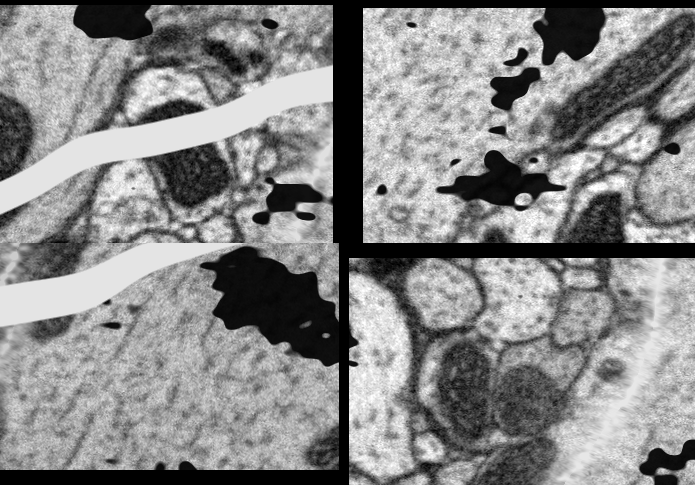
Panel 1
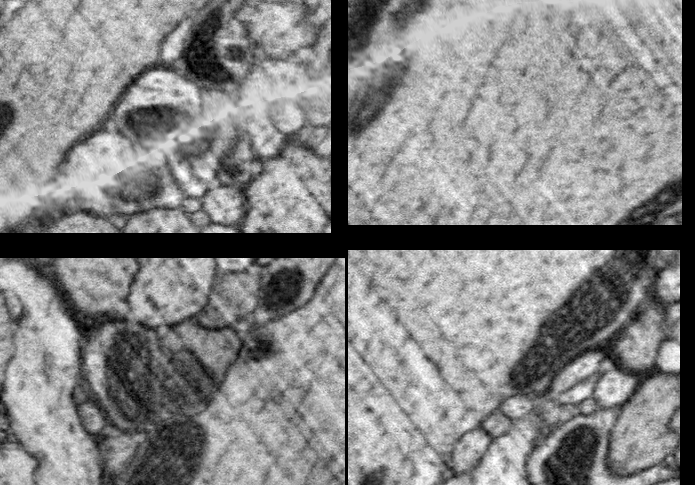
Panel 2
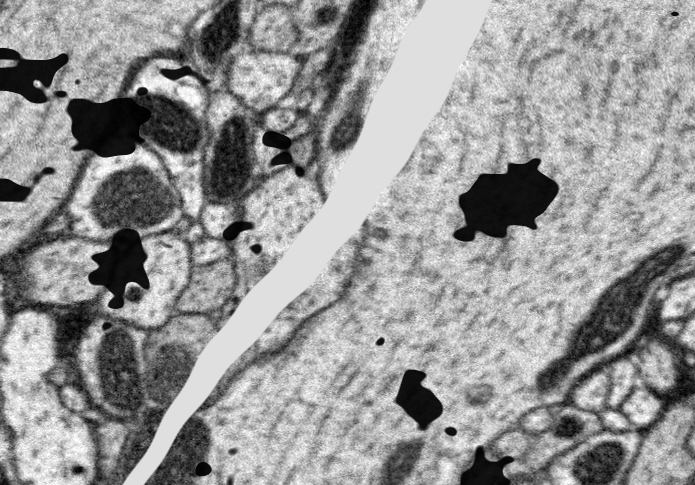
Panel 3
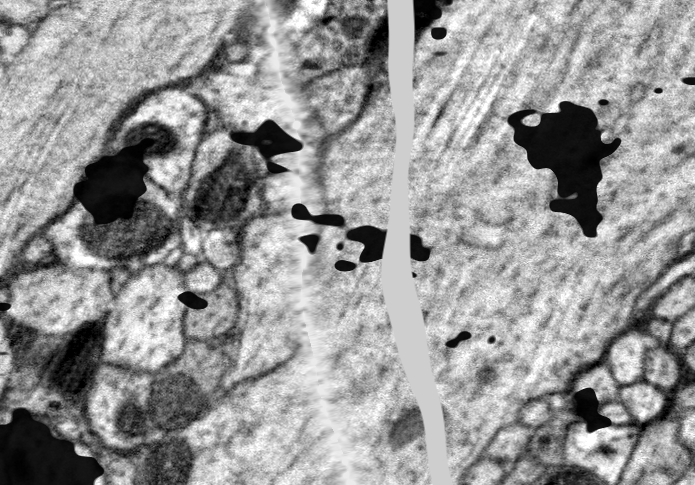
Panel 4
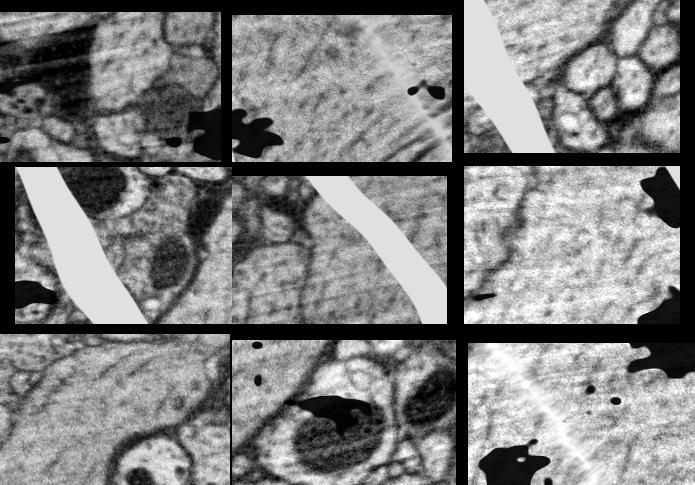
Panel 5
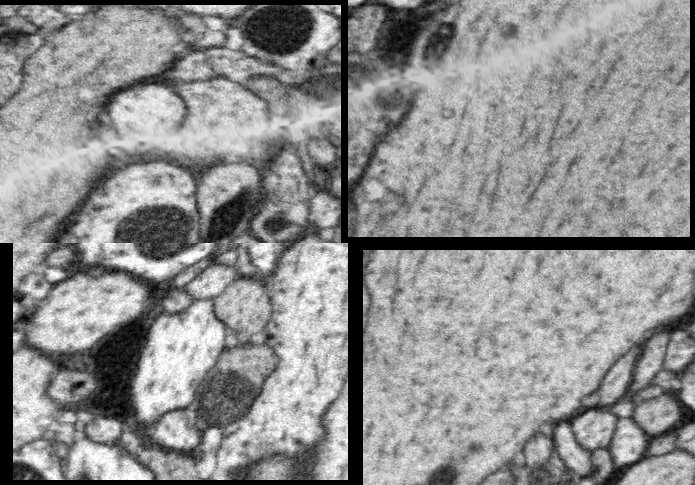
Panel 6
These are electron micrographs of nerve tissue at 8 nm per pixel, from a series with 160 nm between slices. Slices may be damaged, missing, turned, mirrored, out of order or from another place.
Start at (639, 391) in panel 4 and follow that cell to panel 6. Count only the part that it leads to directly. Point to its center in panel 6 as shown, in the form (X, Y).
(629, 443)

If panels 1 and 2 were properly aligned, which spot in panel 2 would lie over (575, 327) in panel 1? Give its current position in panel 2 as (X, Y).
(225, 299)

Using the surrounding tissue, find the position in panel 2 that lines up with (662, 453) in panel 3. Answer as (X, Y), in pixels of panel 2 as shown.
(630, 448)

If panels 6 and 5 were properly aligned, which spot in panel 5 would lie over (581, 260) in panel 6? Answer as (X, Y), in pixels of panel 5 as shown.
(331, 102)

